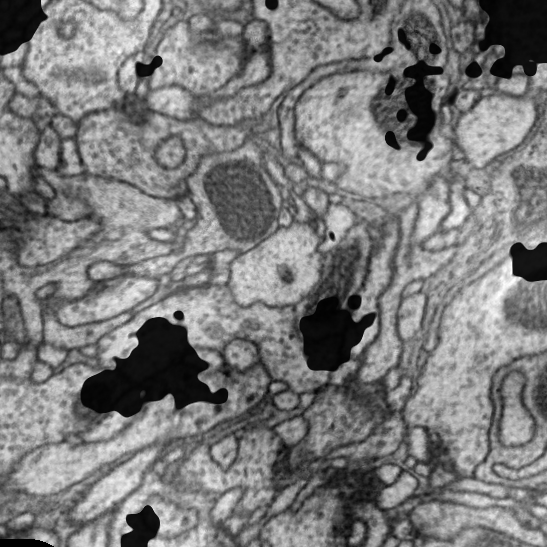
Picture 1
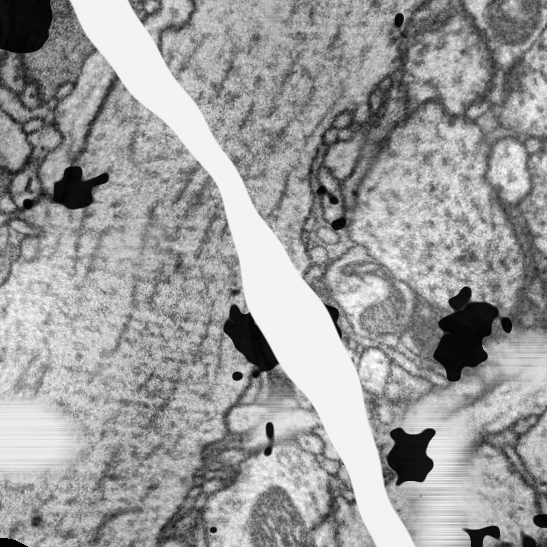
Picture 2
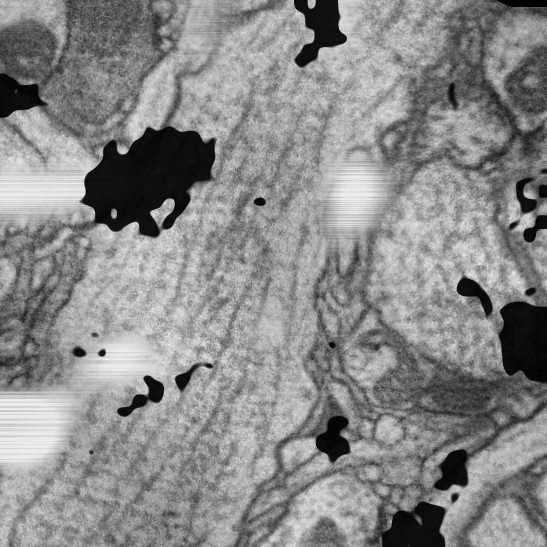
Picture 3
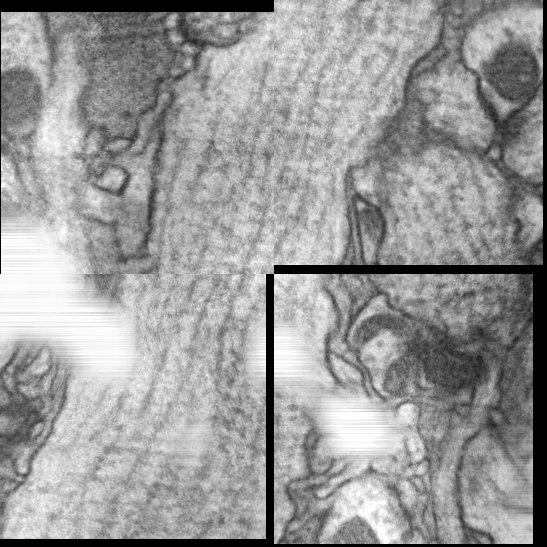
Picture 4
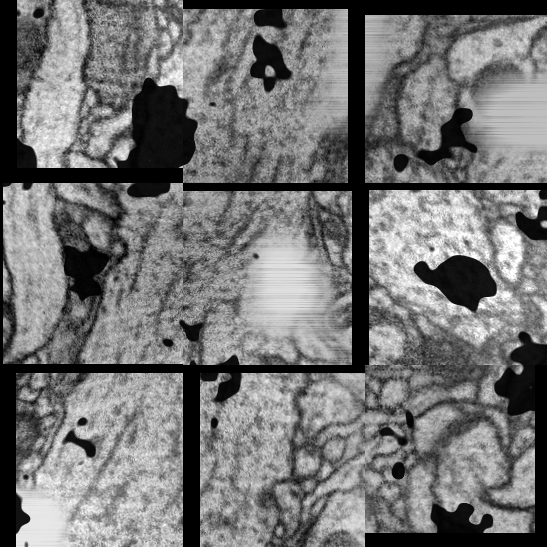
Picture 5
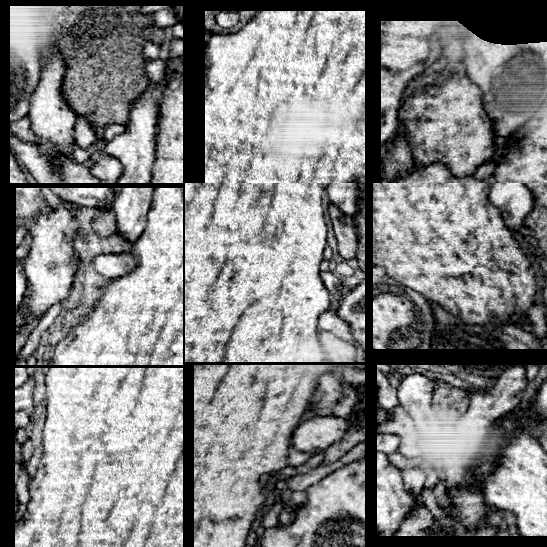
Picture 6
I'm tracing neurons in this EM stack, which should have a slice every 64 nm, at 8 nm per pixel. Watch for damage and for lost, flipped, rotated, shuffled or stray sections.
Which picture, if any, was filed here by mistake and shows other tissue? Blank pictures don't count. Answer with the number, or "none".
1

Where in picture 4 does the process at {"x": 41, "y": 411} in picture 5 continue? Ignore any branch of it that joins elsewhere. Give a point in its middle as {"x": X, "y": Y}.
{"x": 47, "y": 381}

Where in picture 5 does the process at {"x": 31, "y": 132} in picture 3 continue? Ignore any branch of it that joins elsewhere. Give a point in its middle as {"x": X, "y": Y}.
{"x": 75, "y": 187}

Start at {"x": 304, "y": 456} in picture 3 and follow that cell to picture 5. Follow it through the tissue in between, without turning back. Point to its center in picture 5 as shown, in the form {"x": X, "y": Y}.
{"x": 334, "y": 450}

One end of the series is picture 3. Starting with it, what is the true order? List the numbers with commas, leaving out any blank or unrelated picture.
3, 2, 6, 4, 5

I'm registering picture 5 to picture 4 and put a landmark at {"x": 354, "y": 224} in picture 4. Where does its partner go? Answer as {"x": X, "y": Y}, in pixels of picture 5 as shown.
{"x": 318, "y": 232}

